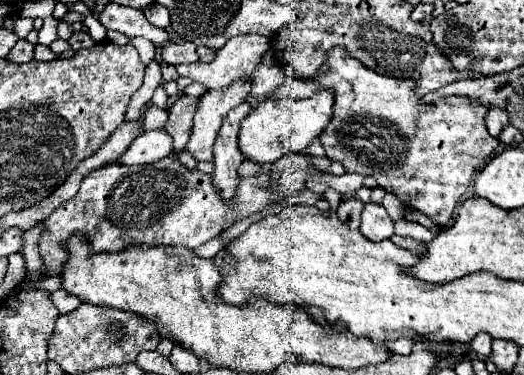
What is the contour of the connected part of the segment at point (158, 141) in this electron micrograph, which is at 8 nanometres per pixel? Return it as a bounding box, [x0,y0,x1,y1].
[120,129,172,165]

